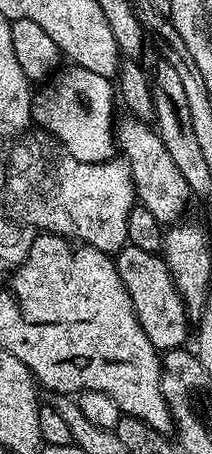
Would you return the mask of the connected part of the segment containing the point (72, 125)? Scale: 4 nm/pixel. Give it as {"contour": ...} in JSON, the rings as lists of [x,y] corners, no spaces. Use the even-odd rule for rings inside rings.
{"contour":[[[73,64],[63,70],[61,69],[49,81],[50,86],[33,93],[33,121],[44,127],[41,129],[59,141],[69,154],[78,159],[78,162],[97,164],[113,159],[116,154],[116,118],[113,118],[116,92],[111,79]]]}

